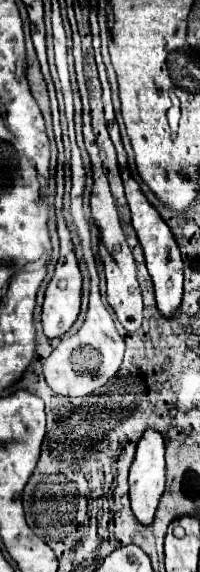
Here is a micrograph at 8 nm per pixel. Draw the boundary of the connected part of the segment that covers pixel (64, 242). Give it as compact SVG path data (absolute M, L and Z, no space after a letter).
M58 224L58 236L60 236L60 260L58 260L54 276L46 288L46 300L42 306L42 326L44 326L44 334L48 338L60 338L72 328L72 324L76 322L76 318L80 314L80 294L82 294L82 276L78 270L70 234L64 224Z

